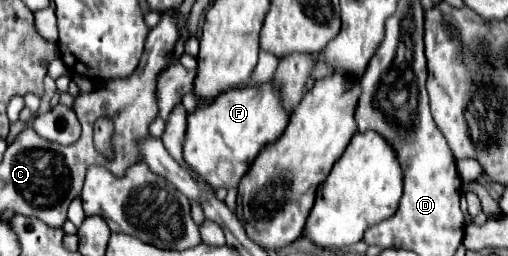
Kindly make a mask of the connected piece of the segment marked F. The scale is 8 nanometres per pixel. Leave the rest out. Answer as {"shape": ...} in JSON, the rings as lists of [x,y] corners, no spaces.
{"shape":[[[272,82],[256,88],[230,90],[220,94],[210,106],[190,112],[186,118],[184,162],[212,188],[236,190],[242,176],[248,172],[260,148],[280,138],[288,124],[288,114],[282,108],[280,92]]]}

